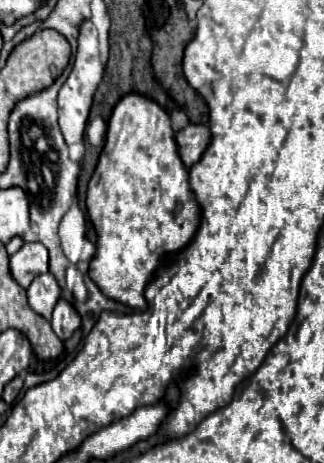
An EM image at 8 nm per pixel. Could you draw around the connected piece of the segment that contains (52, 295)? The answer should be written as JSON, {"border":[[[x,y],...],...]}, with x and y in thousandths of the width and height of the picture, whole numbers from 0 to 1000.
{"border":[[[142,587],[142,592],[123,592],[105,600],[105,609],[86,618],[80,635],[86,635],[93,665],[148,691],[160,683],[167,657],[179,652],[191,626],[185,626],[173,600],[154,587]]]}

